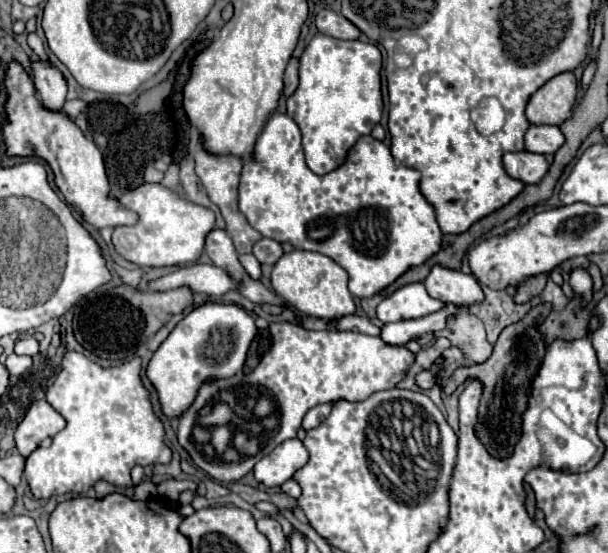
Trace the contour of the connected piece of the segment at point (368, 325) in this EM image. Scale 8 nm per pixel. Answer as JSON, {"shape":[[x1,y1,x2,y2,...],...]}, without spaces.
{"shape":[[359,315,337,317,337,319,331,319,329,323,341,331,357,331,357,333,365,333,365,335,379,335,379,327,375,327,367,317,359,317]]}

